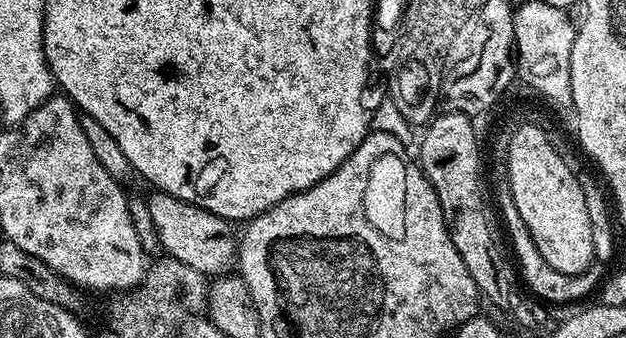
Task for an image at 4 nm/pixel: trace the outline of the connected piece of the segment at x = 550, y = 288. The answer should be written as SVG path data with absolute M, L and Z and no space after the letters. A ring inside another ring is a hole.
M498 157L494 163L494 171L499 175L499 179L494 183L494 195L498 198L498 207L502 210L502 219L506 222L506 231L510 234L510 243L514 246L515 256L513 255L513 258L516 260L521 282L522 279L526 282L525 290L546 305L577 304L582 301L582 298L590 290L593 292L601 284L604 278L603 268L594 265L589 271L584 271L580 275L565 275L556 269L552 269L552 265L548 265L548 261L544 261L544 257L540 257L540 249L536 249L536 245L528 233L528 225L524 225L524 217L520 217L520 212L516 210L516 201L512 201L510 178L505 175L505 158ZM516 258L518 258L518 263Z

